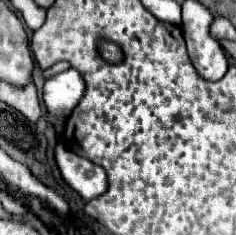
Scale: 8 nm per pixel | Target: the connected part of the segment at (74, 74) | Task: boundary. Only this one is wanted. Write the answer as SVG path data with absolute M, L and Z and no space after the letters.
M69 68L53 78L49 78L43 86L43 102L51 116L67 118L75 104L83 98L85 80L74 68Z

